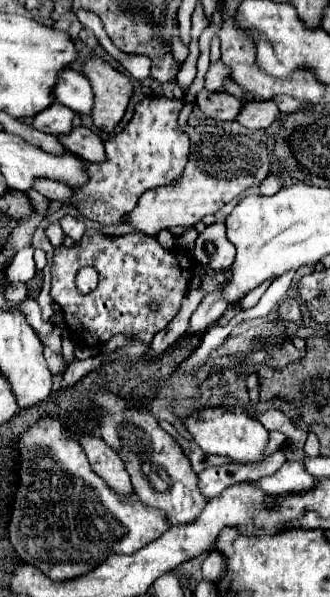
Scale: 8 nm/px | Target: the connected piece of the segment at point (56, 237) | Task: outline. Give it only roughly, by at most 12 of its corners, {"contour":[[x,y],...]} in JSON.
{"contour":[[59,223],[47,227],[53,247],[63,245],[63,229]]}

